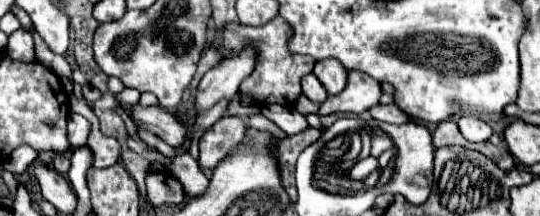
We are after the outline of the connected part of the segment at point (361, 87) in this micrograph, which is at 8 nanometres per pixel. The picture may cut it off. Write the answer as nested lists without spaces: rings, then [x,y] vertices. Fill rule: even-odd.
[[[350,70],[346,88],[336,96],[328,96],[326,102],[320,104],[318,114],[320,116],[334,114],[334,112],[360,114],[360,112],[376,106],[380,96],[382,96],[382,84],[378,80],[374,80],[372,76],[368,76],[360,70]]]

